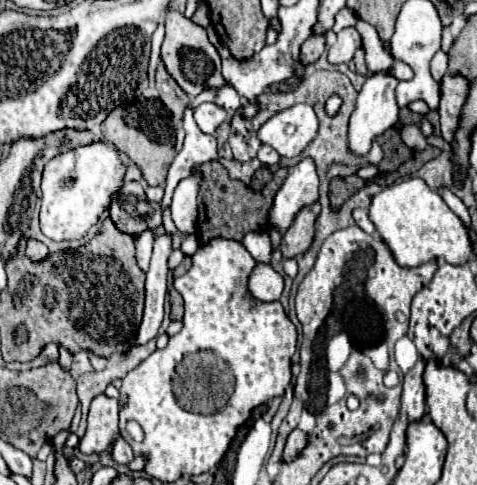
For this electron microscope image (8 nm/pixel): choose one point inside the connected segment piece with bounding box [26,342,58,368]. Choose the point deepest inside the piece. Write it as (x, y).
(49, 352)

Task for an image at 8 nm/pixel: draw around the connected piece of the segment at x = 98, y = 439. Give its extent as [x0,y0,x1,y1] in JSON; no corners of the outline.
[78,394,132,464]

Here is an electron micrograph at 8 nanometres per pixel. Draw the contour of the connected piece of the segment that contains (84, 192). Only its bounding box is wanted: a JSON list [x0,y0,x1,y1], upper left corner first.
[40,142,124,240]

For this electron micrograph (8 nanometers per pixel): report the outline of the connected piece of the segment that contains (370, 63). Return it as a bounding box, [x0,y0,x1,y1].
[356,20,394,72]

